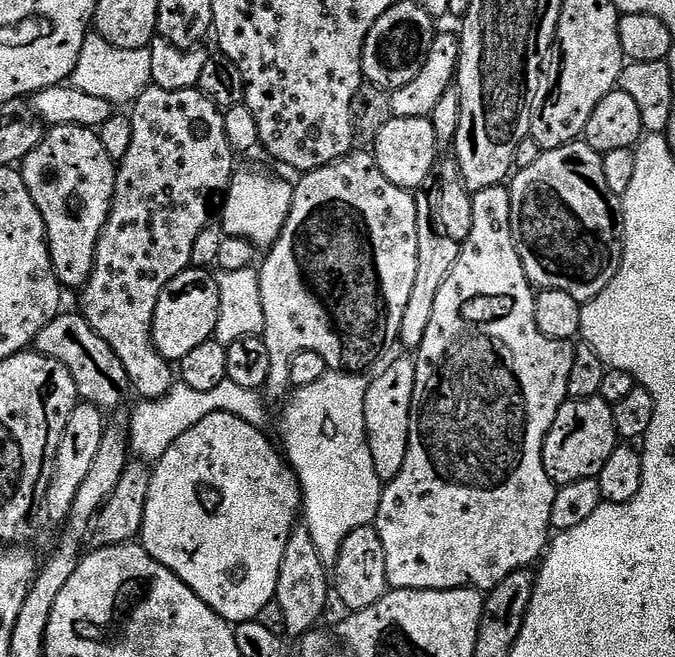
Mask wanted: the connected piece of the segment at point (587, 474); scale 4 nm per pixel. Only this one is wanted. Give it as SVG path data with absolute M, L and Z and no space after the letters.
M603 395L581 400L569 398L558 410L544 439L544 469L553 484L561 486L580 479L599 477L602 466L606 466L606 458L614 454L618 447L614 414L612 404L604 399Z

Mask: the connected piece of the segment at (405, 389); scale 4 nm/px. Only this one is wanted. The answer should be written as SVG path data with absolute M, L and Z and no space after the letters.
M411 359L396 360L377 380L368 385L364 417L370 446L370 458L374 458L374 470L381 482L393 480L406 462L406 450L410 442L410 406L414 398L416 366Z

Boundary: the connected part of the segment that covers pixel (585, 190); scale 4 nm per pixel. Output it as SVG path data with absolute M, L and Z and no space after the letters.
M573 142L561 148L541 151L539 155L533 164L526 165L520 173L517 171L510 180L510 226L518 258L522 258L528 279L537 289L562 290L583 306L589 300L598 298L598 294L610 286L614 274L618 274L620 269L620 259L624 253L622 200L606 183L606 174L602 171L603 155L590 145Z

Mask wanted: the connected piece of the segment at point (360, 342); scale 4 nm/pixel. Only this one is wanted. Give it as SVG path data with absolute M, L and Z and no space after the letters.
M353 150L346 153L344 156L338 157L336 160L332 160L326 166L321 168L316 168L312 172L305 172L299 177L300 181L295 181L294 187L292 189L292 209L290 214L286 218L286 226L282 230L282 234L276 240L275 244L271 245L267 249L268 257L264 260L264 265L259 265L258 271L260 274L260 289L262 290L262 310L264 311L264 330L262 333L262 338L266 342L266 350L270 350L270 378L266 378L262 389L262 396L265 401L268 400L272 404L276 404L280 399L283 401L285 397L289 395L290 387L288 388L288 359L291 358L295 352L313 352L316 356L321 356L322 359L328 363L327 367L333 372L346 372L349 374L360 374L368 368L376 359L380 356L380 351L387 346L388 340L395 341L400 334L400 327L402 326L402 314L406 314L406 302L410 302L410 290L414 290L414 277L418 274L418 210L416 209L416 197L407 188L399 188L394 186L394 182L390 182L390 178L386 178L386 174L382 174L382 170L378 166L375 155L368 150L360 150L364 152L359 152L359 150Z

